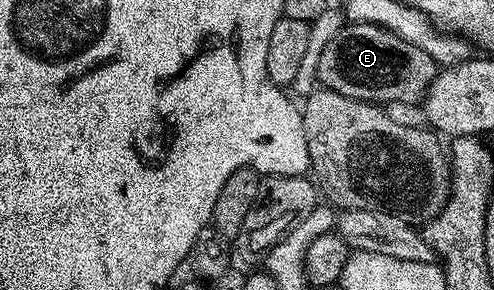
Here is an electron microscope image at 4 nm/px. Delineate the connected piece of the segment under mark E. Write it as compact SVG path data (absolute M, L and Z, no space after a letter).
M346 23L336 39L324 47L318 79L325 88L345 97L389 107L421 102L439 72L440 66L428 51L420 51L400 35L372 23Z

